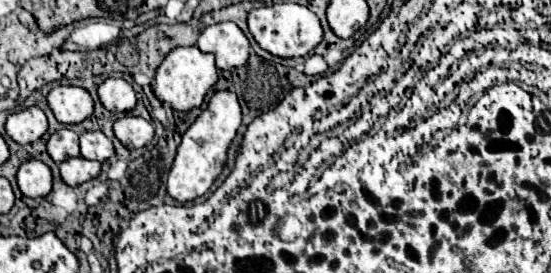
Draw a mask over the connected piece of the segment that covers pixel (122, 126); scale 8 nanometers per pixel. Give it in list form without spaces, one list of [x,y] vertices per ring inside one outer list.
[[[123,116],[115,122],[115,136],[121,140],[125,148],[143,148],[147,142],[153,140],[153,124],[145,118],[137,116]]]

